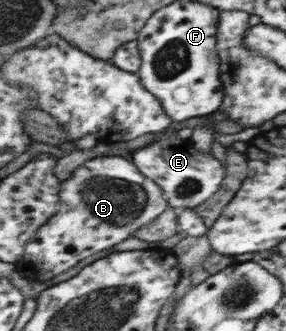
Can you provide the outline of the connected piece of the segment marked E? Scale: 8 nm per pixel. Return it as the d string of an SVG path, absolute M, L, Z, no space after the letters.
M177 133L161 134L151 146L139 150L133 156L132 163L146 178L153 179L165 191L170 206L183 209L195 209L205 200L209 200L222 184L226 168L211 154L202 154L194 148L192 139L181 139Z

